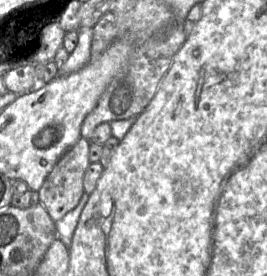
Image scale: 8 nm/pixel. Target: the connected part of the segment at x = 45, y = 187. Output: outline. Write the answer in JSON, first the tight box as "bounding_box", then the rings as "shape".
{"bounding_box":[38,137,90,222],"shape":[[[80,137],[57,161],[38,191],[39,203],[54,222],[74,209],[82,195],[83,176],[90,164],[88,139]]]}

